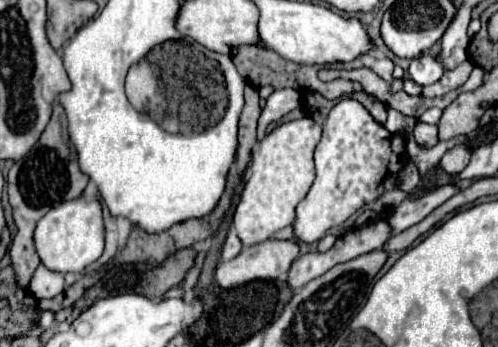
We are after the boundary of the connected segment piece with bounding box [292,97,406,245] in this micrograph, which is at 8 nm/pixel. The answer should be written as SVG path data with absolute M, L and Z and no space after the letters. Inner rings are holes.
M352 97L338 101L322 125L322 139L314 153L316 179L308 195L296 207L292 235L300 243L316 243L332 227L346 223L364 205L398 187L398 175L406 165L406 139L390 133L374 121L368 109Z

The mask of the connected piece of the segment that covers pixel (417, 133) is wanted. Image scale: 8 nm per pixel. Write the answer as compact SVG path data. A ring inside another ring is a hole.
M419 121L414 128L414 137L420 147L432 147L439 141L438 127Z

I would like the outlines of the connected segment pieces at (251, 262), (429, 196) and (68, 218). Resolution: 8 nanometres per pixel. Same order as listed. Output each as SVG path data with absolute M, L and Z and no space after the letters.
M268 239L264 243L244 247L234 259L220 263L214 279L222 289L244 285L256 279L282 279L296 257L298 245L294 241Z
M446 183L446 185L426 193L420 199L404 199L388 217L388 225L390 225L392 235L396 235L396 233L420 223L430 211L434 211L434 207L442 205L456 191L458 189L454 187L454 183Z
M80 195L78 199L52 207L36 225L34 243L42 263L48 269L58 273L80 273L104 251L104 221L100 201L96 197L86 201L84 195Z

